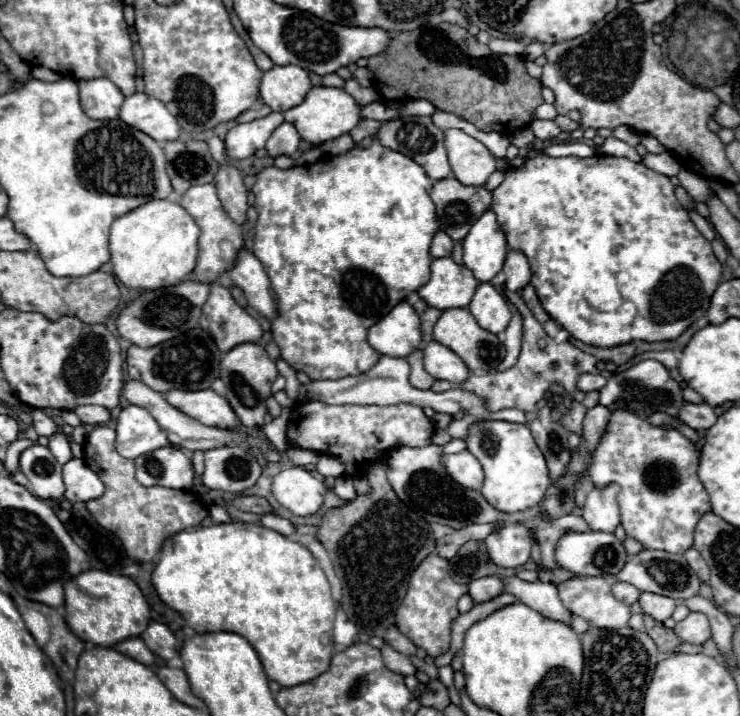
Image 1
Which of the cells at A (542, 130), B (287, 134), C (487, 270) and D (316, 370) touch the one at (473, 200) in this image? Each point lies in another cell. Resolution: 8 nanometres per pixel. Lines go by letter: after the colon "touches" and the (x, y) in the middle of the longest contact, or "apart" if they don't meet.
A: apart
B: apart
C: touches (474, 223)
D: touches (434, 206)

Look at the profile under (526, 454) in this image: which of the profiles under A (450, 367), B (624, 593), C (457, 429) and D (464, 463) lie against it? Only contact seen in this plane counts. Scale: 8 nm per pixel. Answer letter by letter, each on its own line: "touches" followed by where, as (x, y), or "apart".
A: apart
B: apart
C: touches (469, 426)
D: touches (480, 464)

